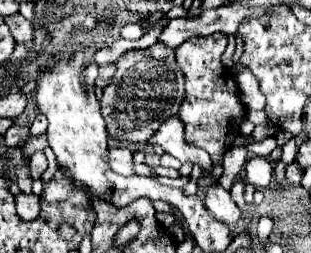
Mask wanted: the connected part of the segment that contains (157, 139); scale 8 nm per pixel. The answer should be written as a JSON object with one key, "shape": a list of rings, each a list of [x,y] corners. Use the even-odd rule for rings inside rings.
{"shape":[[[171,116],[159,126],[159,130],[155,132],[155,136],[149,142],[159,144],[165,152],[173,154],[181,162],[191,162],[191,164],[197,164],[199,168],[203,168],[205,172],[211,172],[213,162],[211,162],[209,154],[203,152],[201,148],[187,144],[183,138],[185,138],[183,136],[183,122],[177,116]]]}

